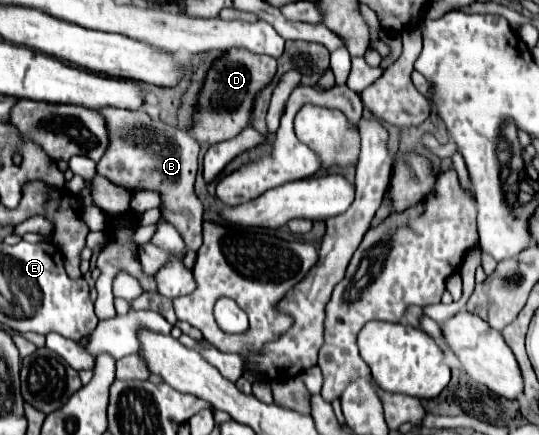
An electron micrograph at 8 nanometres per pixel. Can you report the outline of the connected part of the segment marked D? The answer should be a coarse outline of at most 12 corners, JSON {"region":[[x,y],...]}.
{"region":[[275,58],[215,60],[191,136],[215,144],[249,124]]}

